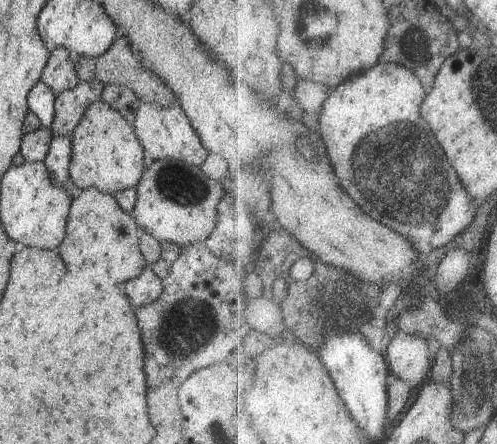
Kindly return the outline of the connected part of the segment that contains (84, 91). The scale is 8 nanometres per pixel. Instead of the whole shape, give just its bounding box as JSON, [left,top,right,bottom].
[50,78,104,139]

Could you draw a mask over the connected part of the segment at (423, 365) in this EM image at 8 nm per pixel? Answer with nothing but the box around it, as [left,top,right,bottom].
[387,328,435,386]

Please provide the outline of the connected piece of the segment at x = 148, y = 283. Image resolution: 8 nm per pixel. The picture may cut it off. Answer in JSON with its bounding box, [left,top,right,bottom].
[124,266,162,308]

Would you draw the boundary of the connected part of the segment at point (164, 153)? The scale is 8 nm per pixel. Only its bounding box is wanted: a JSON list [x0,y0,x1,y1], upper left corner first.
[132,103,209,167]

